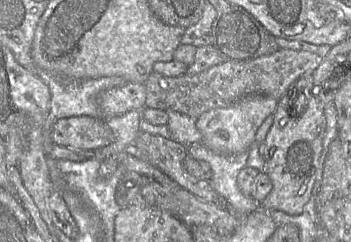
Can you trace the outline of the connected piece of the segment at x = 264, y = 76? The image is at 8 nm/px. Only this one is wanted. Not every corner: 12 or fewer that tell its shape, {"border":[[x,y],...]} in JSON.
{"border":[[279,48],[144,83],[146,107],[197,120],[249,95],[280,100],[322,60]]}

